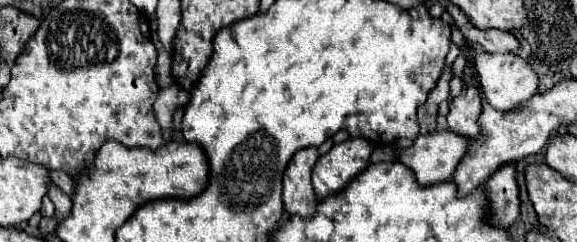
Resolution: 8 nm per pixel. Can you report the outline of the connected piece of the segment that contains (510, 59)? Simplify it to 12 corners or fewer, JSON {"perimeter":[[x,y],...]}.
{"perimeter":[[478,51],[476,73],[488,103],[516,109],[538,75],[514,53]]}

